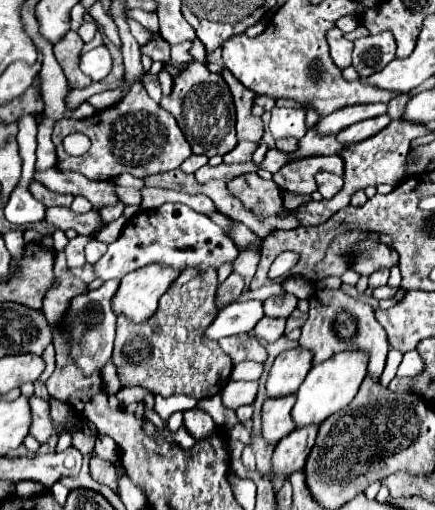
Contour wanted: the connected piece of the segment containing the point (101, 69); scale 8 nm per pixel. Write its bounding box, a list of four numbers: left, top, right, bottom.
[80,46,112,82]

